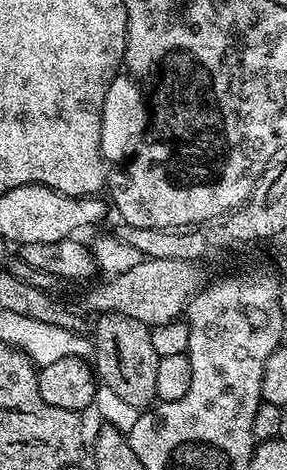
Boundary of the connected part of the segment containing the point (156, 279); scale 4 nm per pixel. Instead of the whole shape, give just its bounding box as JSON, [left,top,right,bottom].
[86,258,203,326]

